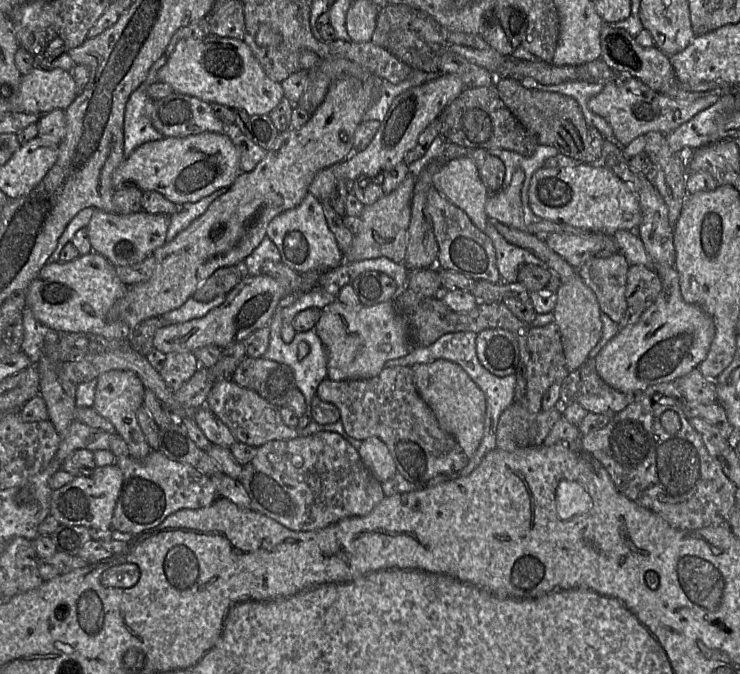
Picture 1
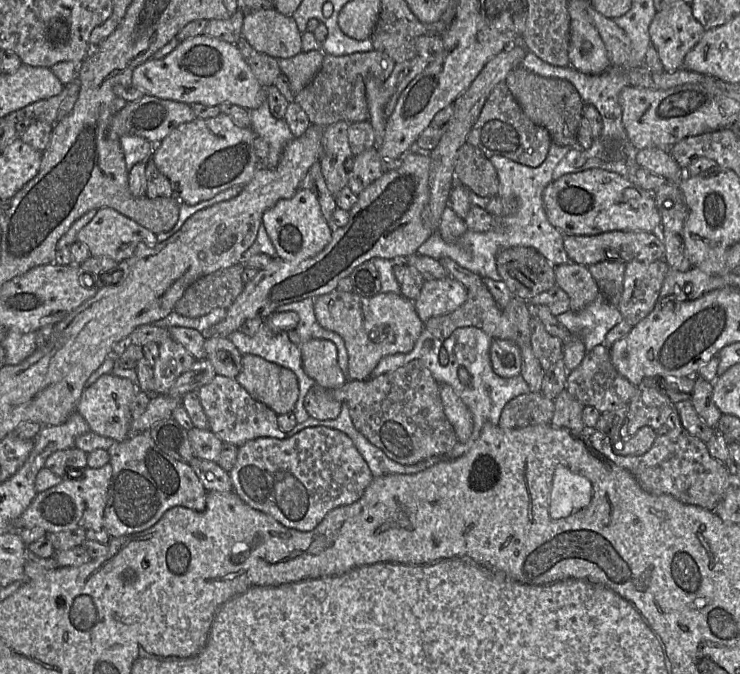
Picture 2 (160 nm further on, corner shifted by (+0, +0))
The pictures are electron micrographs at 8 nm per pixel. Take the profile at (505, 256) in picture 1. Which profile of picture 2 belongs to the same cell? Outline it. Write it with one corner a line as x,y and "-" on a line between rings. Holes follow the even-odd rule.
552,143
547,158
538,167
529,167
512,161
503,156
490,158
499,178
499,198
515,198
517,210
505,217
496,217
496,227
485,232
466,231
455,242
446,242
439,231
434,232
417,250
417,253
440,260
450,258
463,268
482,278
502,280
497,270
496,258
498,253
510,247
532,247
543,255
554,267
569,264
570,260
564,248
564,234
548,220
543,204
543,192
553,181
553,172
559,162
572,148

